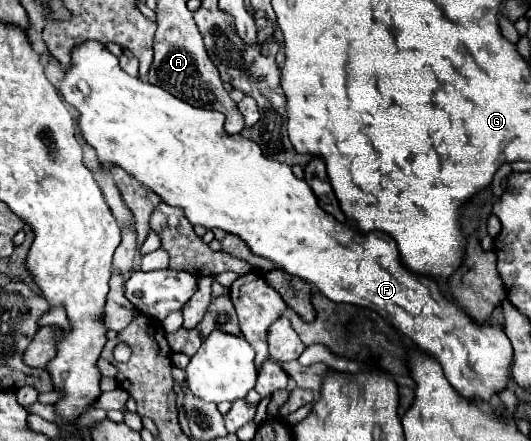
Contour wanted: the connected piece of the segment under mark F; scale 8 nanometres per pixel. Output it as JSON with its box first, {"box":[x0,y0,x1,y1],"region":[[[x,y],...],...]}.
{"box":[58,40,514,402],"region":[[[86,40],[76,44],[70,56],[72,64],[66,68],[58,90],[64,102],[78,112],[80,134],[86,144],[96,150],[102,168],[120,166],[148,192],[160,196],[162,202],[182,208],[194,226],[200,224],[208,230],[220,228],[240,236],[256,256],[268,258],[288,274],[314,284],[328,296],[328,300],[356,304],[378,312],[382,318],[390,320],[394,328],[410,336],[420,350],[436,356],[448,382],[460,396],[490,402],[492,394],[506,388],[514,350],[504,330],[490,324],[478,326],[442,294],[434,280],[406,270],[400,262],[396,242],[388,234],[368,232],[362,236],[352,226],[344,228],[318,206],[314,192],[304,180],[298,180],[292,174],[290,166],[266,158],[258,144],[242,134],[226,134],[222,112],[194,108],[150,82],[128,76],[118,66],[118,58],[112,56],[104,44]]]}

